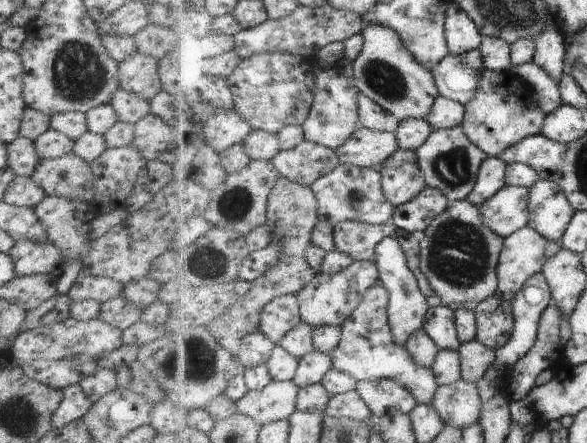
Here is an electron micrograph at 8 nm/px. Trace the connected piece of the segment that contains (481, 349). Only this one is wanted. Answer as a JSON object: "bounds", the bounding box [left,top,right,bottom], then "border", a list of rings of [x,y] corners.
{"bounds":[459,340,498,383],"border":[[[478,340],[463,343],[459,353],[464,379],[471,383],[481,381],[498,364],[497,351]]]}

